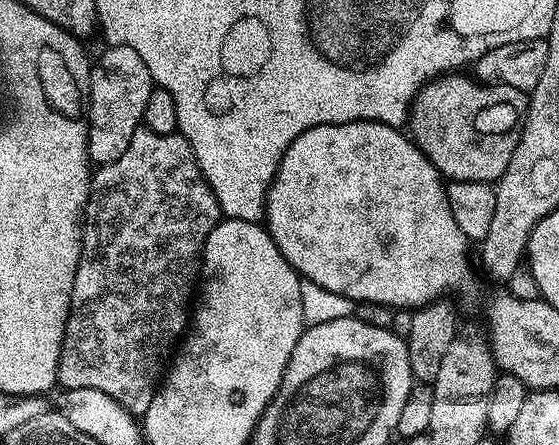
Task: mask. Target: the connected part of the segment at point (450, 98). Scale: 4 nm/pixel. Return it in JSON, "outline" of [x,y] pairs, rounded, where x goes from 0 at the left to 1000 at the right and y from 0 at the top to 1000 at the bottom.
{"outline":[[[794,166],[755,191],[739,218],[728,288],[746,335],[782,375],[798,407],[882,413],[894,404],[907,382],[907,364],[914,364],[914,346],[921,346],[932,281],[939,276],[943,216],[905,189],[869,189],[844,169],[825,169],[832,166]]]}

